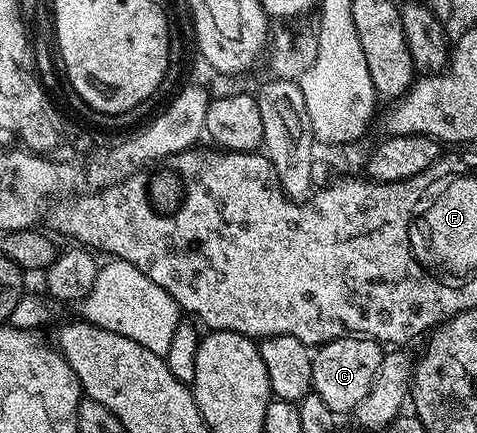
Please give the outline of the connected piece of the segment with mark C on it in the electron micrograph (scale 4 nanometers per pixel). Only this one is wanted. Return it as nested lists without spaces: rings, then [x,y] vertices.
[[[365,335],[337,337],[335,341],[327,341],[325,345],[317,346],[312,357],[313,392],[318,393],[324,403],[328,403],[335,415],[353,414],[360,399],[368,395],[383,356],[383,346],[374,338]]]

